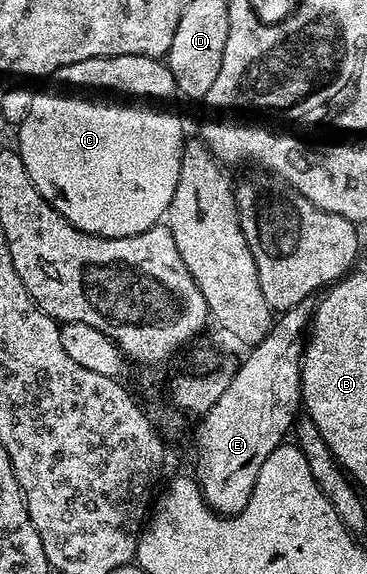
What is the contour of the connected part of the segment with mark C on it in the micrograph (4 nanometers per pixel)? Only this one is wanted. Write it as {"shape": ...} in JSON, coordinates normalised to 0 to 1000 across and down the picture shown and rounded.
{"shape":[[[286,98],[251,101],[229,108],[207,108],[196,115],[174,115],[142,134],[139,150],[128,160],[95,159],[87,192],[76,192],[60,207],[49,230],[44,261],[60,270],[65,289],[76,296],[76,310],[109,331],[109,338],[153,364],[196,394],[229,401],[253,411],[283,415],[349,415],[360,408],[381,408],[417,397],[450,378],[458,359],[469,352],[469,336],[480,333],[480,310],[490,310],[490,282],[496,280],[496,209],[452,179],[477,172],[480,155],[463,120],[439,103],[414,98]]]}

